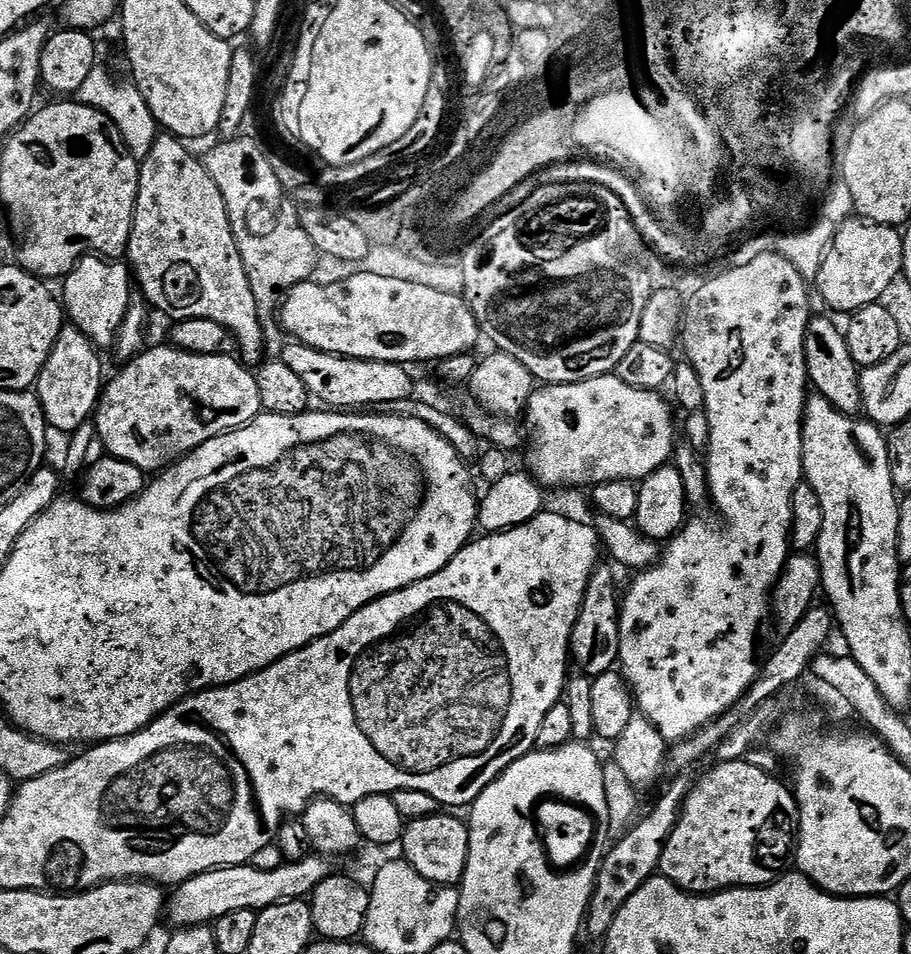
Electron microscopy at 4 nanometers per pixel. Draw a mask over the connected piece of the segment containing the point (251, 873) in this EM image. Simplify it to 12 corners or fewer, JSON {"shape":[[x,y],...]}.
{"shape":[[305,855],[189,876],[167,897],[176,928],[302,900],[330,874]]}

